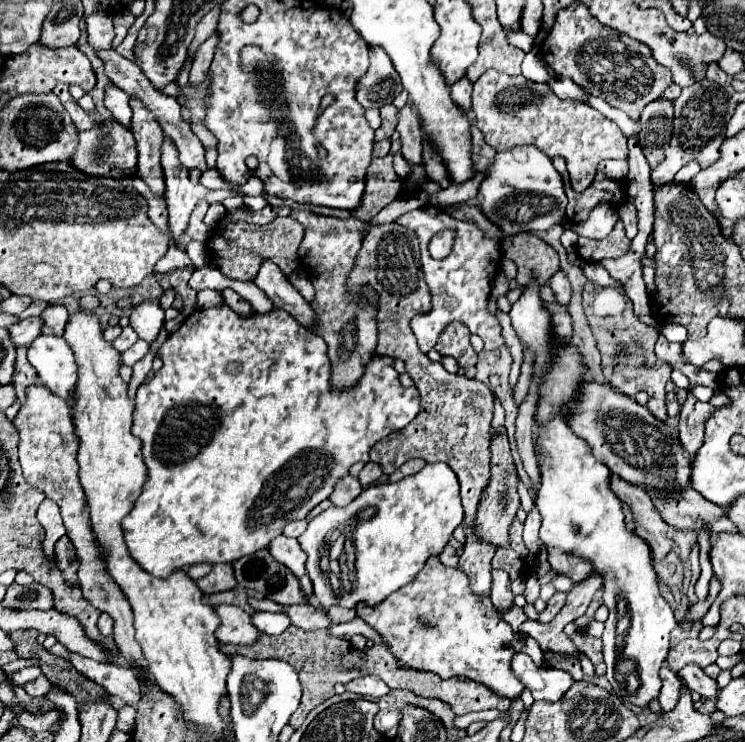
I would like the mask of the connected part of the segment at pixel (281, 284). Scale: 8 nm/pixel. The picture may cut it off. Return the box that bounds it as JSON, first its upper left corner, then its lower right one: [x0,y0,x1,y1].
[255,262,315,328]

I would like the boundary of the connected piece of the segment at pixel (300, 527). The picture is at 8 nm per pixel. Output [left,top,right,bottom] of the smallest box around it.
[283,520,307,538]

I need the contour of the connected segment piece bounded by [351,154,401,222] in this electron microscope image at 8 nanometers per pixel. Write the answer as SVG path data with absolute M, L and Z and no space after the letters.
M387 154L383 158L375 158L367 168L361 206L351 210L351 216L359 218L361 222L369 222L381 208L399 196L399 188L401 182L393 170L393 156Z

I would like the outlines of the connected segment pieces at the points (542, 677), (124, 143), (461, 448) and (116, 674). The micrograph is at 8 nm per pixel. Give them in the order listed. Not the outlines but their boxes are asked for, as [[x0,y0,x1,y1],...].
[[511,652,575,702],[71,122,137,178],[349,222,495,596],[69,654,141,706]]

